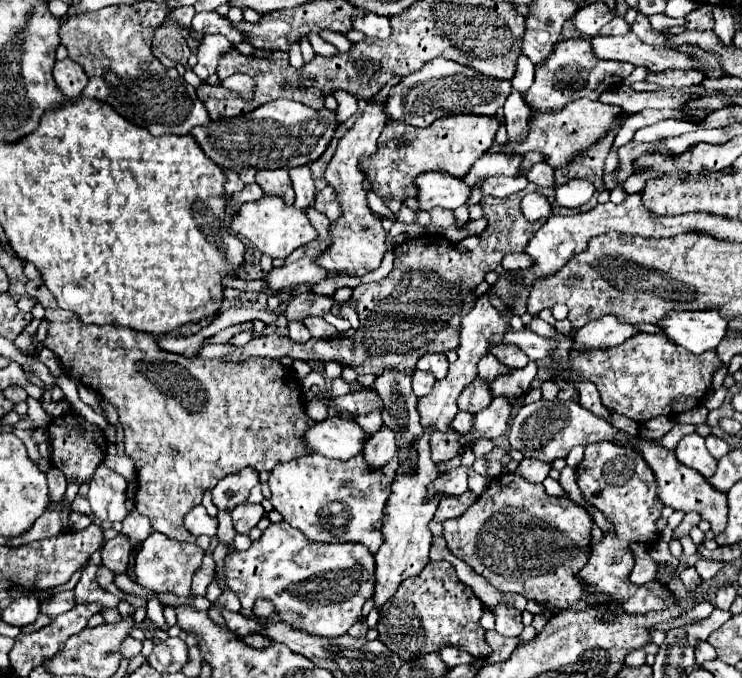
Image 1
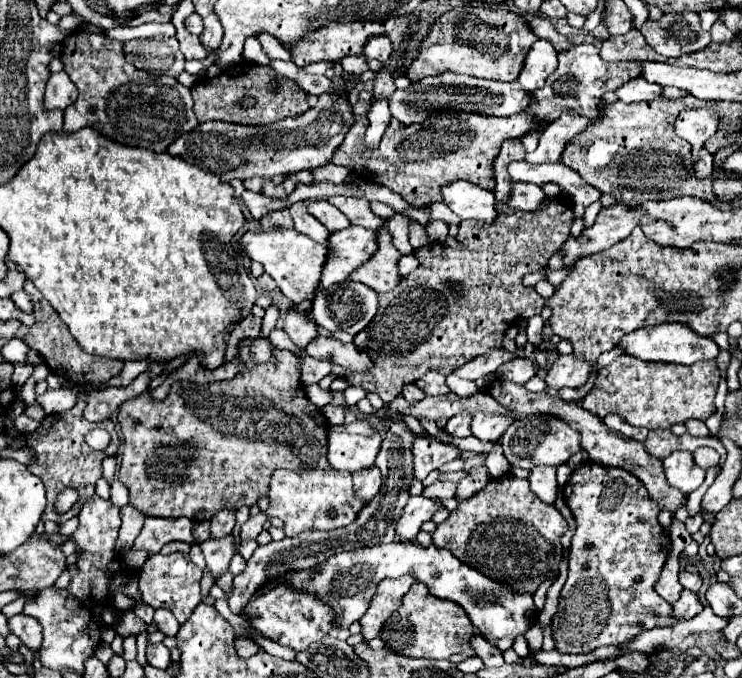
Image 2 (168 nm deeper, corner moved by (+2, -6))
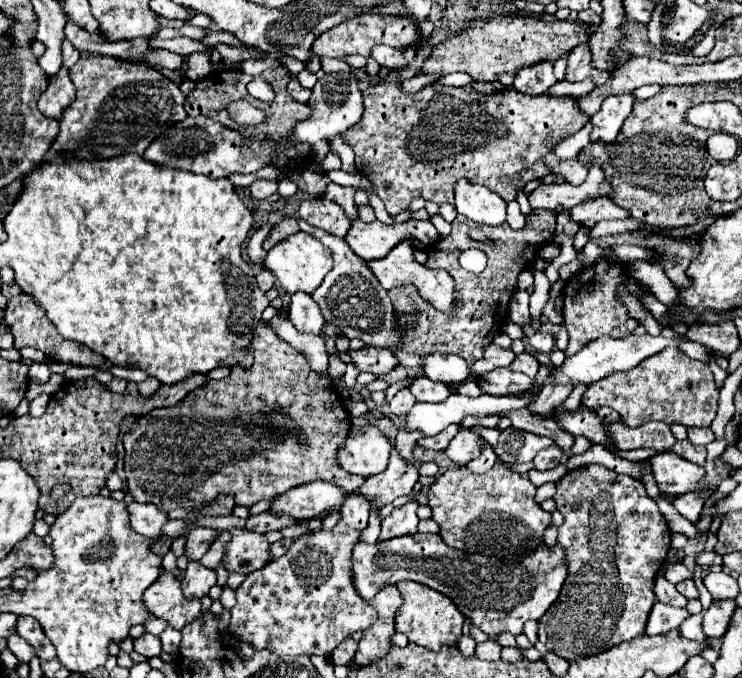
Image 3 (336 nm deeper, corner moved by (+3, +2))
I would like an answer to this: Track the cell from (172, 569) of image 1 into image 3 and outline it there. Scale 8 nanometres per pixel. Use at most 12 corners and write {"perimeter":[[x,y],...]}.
{"perimeter":[[167,569],[145,591],[155,617],[183,629],[201,615],[185,601],[181,579]]}

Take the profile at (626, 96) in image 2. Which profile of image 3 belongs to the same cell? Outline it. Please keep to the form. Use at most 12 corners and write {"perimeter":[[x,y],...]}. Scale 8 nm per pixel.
{"perimeter":[[633,93],[607,97],[593,119],[591,141],[615,141],[631,113]]}

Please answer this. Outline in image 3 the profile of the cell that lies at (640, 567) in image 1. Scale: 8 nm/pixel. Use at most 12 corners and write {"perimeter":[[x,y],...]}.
{"perimeter":[[655,579],[655,595],[673,607],[685,607],[687,599],[677,593],[677,587],[665,579]]}

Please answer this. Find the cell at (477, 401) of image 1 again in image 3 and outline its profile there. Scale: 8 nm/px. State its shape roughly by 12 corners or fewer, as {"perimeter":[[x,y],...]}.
{"perimeter":[[449,425],[437,437],[423,437],[417,443],[435,451],[447,449],[461,425]]}

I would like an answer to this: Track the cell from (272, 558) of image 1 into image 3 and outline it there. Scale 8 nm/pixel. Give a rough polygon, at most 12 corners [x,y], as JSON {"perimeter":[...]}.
{"perimeter":[[439,535],[353,547],[363,601],[419,581],[489,639],[541,619],[565,553],[469,555]]}

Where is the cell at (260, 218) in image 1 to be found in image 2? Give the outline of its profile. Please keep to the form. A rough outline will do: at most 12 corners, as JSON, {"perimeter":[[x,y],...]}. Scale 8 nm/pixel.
{"perimeter":[[296,229],[252,231],[244,253],[294,303],[320,289],[326,249]]}

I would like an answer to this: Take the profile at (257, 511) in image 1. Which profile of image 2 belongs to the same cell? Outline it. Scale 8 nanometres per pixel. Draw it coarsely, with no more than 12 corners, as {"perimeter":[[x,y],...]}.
{"perimeter":[[234,537],[200,545],[214,581],[228,571]]}

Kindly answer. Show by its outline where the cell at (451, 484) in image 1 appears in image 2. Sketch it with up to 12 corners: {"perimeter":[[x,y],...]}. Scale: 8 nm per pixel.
{"perimeter":[[410,497],[396,523],[396,541],[416,539],[440,509],[428,497]]}

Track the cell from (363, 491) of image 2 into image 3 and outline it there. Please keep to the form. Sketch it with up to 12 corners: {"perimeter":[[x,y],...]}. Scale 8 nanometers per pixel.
{"perimeter":[[369,519],[301,537],[235,589],[229,631],[281,657],[371,627],[349,567]]}

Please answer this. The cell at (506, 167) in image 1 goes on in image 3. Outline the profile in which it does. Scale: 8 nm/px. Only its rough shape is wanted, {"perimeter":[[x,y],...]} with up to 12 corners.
{"perimeter":[[547,153],[545,165],[553,175],[563,175],[569,185],[581,185],[587,167],[577,159],[559,159]]}

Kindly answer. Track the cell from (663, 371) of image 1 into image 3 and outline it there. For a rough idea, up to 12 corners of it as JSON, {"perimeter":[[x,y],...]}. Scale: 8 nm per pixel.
{"perimeter":[[669,347],[585,391],[623,423],[709,427],[707,363]]}

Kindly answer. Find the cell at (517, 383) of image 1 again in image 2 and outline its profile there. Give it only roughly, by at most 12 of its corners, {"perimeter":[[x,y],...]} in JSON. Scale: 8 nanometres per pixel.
{"perimeter":[[472,415],[472,435],[484,443],[498,441],[512,425],[510,417]]}

